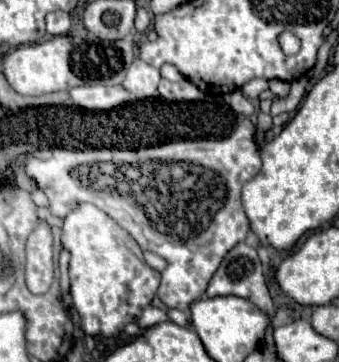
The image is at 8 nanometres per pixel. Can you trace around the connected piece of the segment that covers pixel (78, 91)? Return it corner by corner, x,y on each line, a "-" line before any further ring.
84,85
84,87
74,87
70,91
70,97
76,105
80,105
84,109
106,111
106,109
114,109
114,107
126,103
128,91
122,85
116,85
116,87

